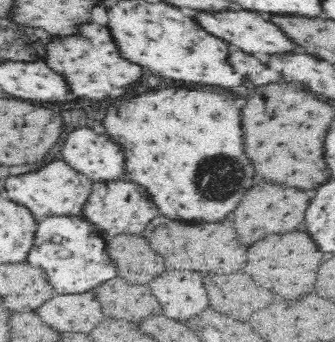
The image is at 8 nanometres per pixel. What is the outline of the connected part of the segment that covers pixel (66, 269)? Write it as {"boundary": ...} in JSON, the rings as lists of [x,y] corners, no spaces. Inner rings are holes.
{"boundary":[[[61,216],[61,218],[41,220],[37,226],[33,248],[29,250],[29,256],[27,256],[27,262],[31,266],[43,268],[47,282],[59,294],[87,292],[95,288],[97,284],[115,278],[117,274],[113,260],[107,256],[103,238],[97,234],[97,230],[93,230],[93,226],[89,226],[87,220],[79,216],[75,218]]]}

